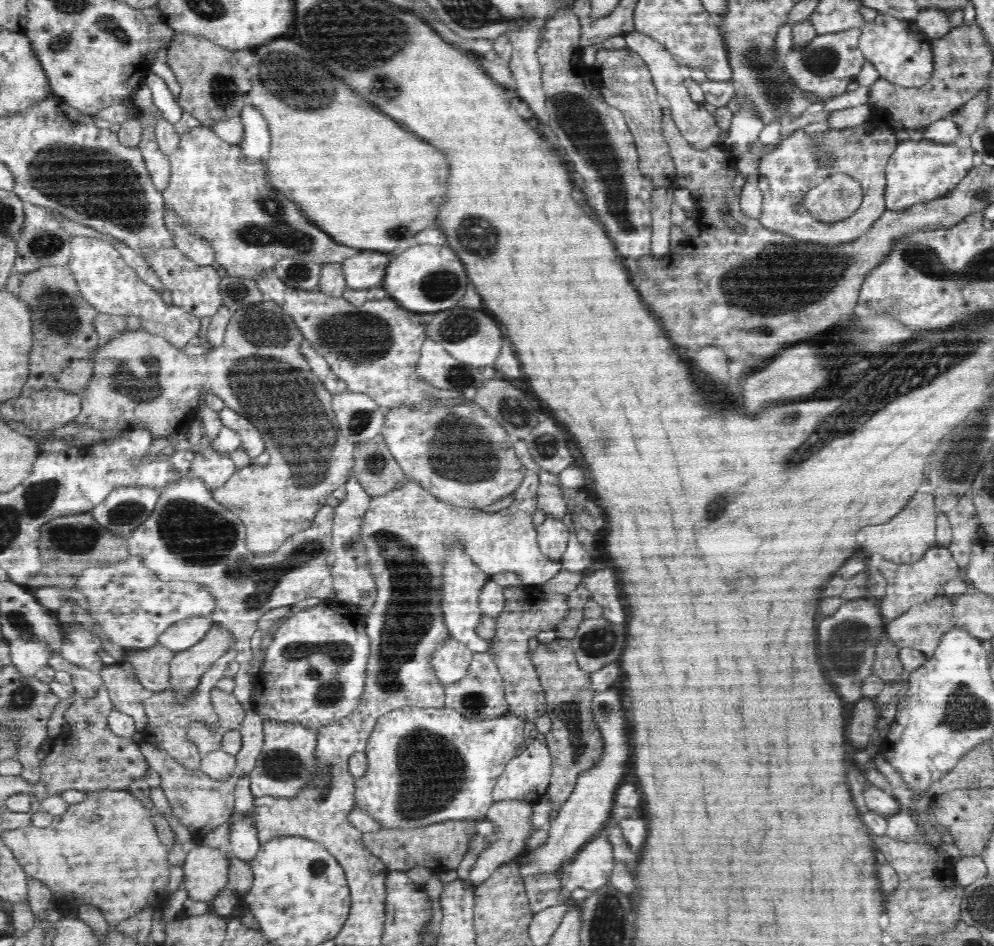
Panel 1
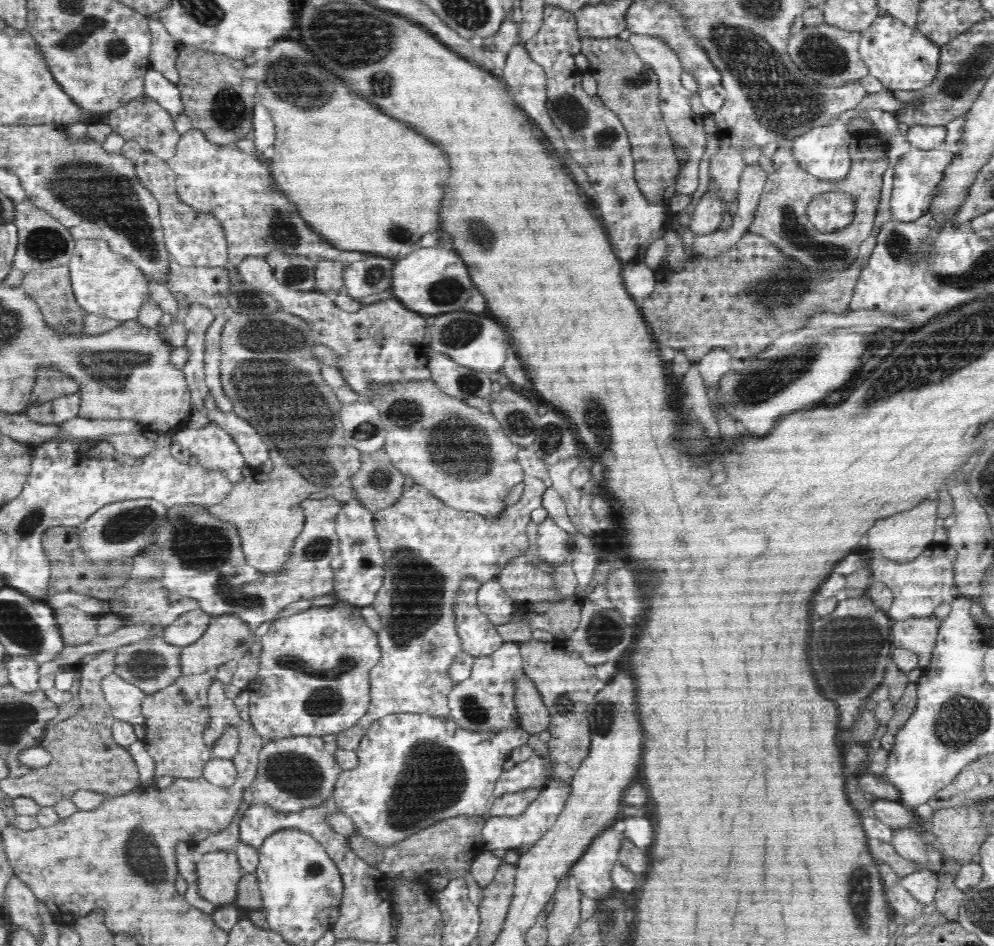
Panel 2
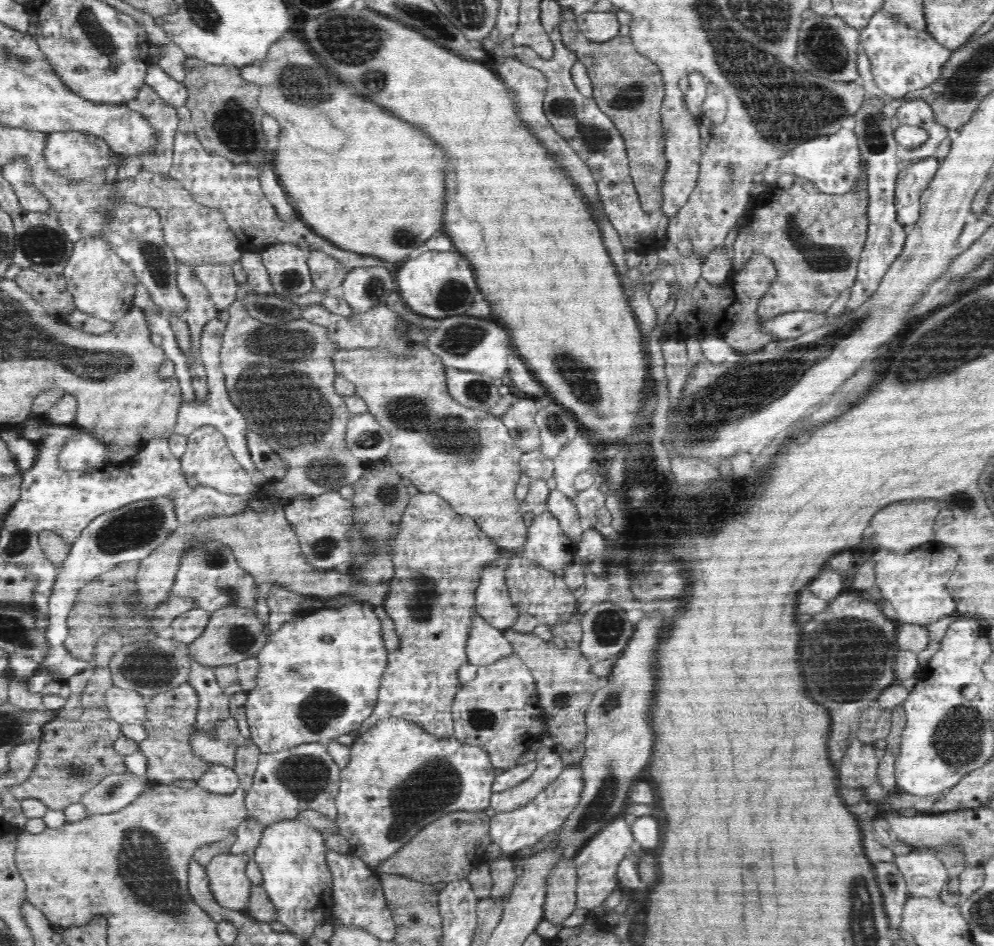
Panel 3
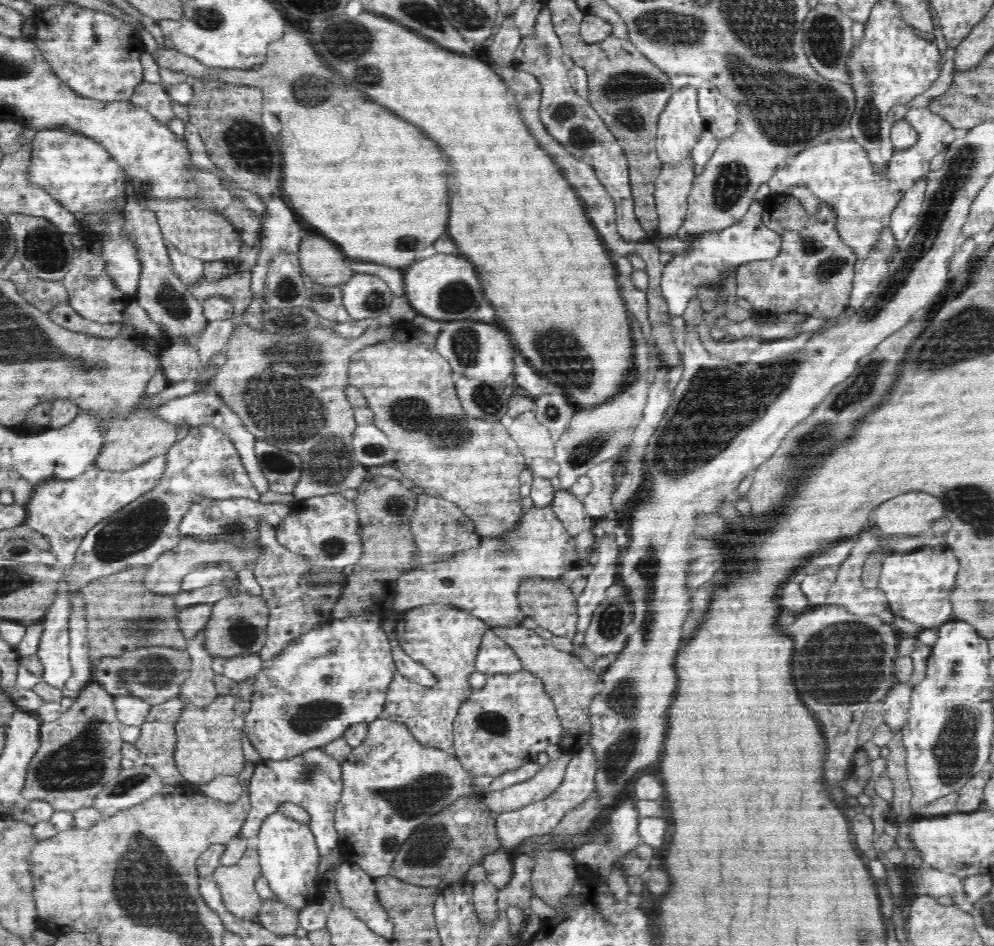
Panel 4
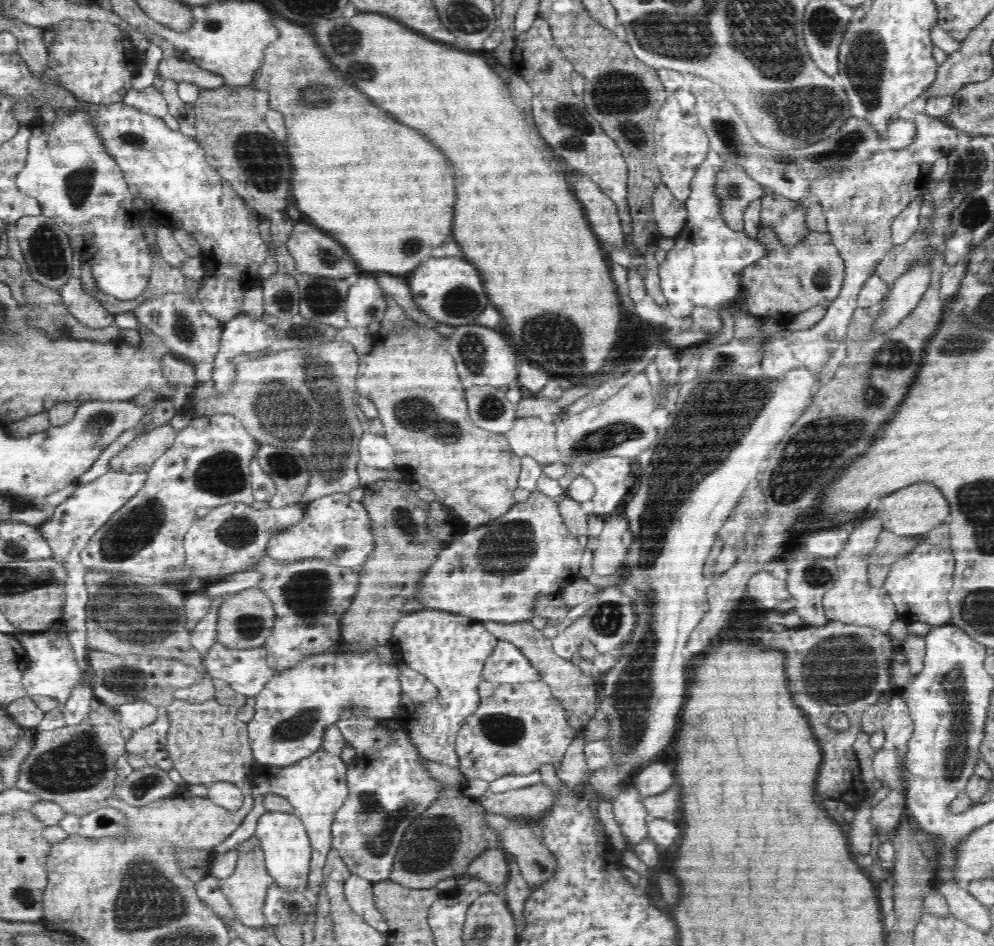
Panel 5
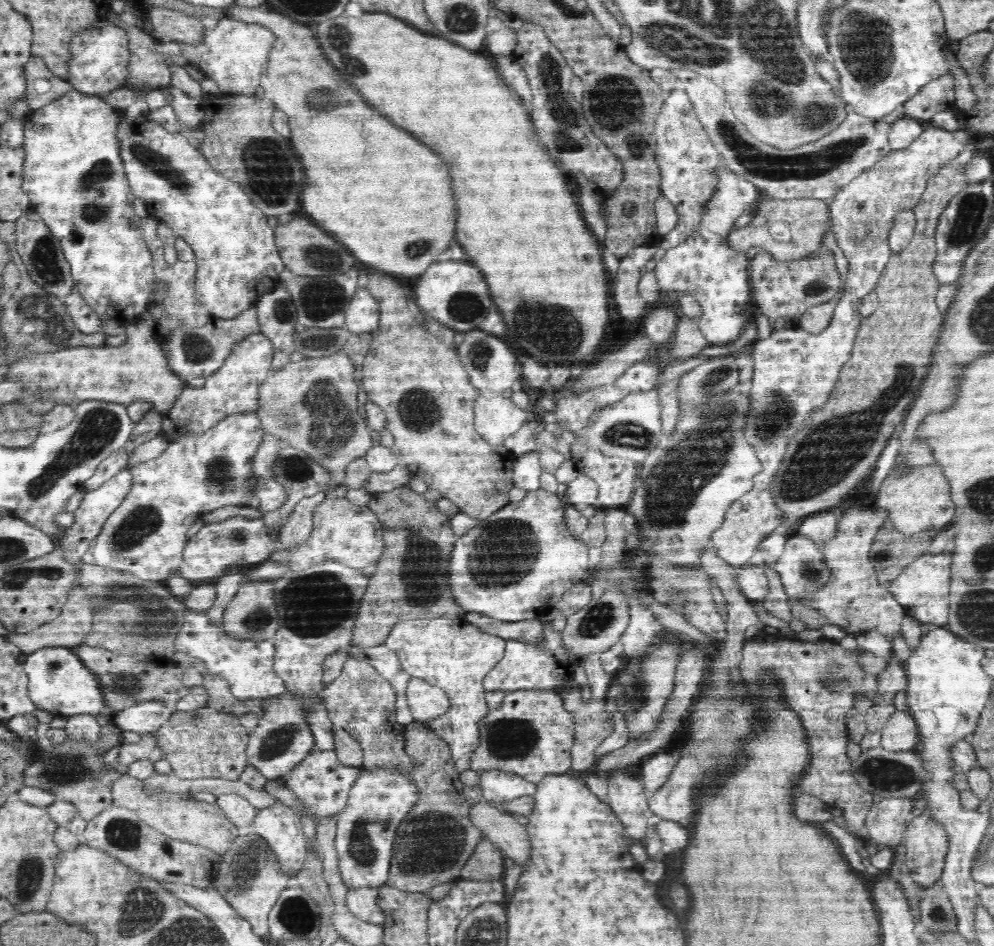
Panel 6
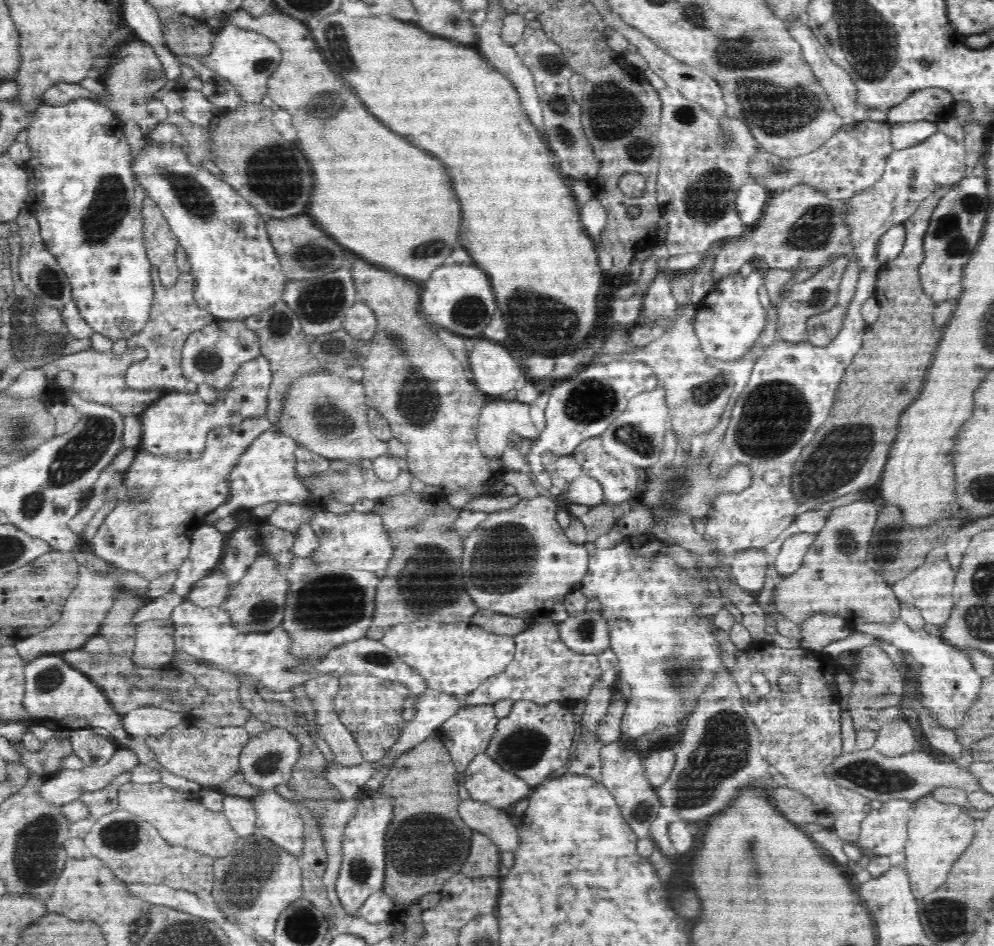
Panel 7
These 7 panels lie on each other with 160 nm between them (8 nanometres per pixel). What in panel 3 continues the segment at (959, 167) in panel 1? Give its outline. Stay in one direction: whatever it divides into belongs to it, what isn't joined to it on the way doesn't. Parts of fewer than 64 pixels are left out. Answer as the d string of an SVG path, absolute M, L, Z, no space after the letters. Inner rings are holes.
M933 155L899 172L894 196L898 222L911 227L919 219L922 192L930 184L940 162L942 160Z

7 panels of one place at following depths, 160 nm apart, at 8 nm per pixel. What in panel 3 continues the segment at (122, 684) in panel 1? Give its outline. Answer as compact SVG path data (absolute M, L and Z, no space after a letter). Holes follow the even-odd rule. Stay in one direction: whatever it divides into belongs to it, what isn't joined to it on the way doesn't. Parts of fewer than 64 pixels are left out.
M112 686L107 690L105 701L108 705L109 716L118 725L142 724L145 719L148 699L134 690Z

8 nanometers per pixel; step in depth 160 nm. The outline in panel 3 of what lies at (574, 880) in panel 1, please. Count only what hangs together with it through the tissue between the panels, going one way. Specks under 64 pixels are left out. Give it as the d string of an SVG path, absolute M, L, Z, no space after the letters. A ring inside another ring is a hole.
M626 815L614 818L606 828L576 852L574 856L577 866L576 908L587 908L590 911L603 904L610 896L610 892L618 888L617 866L627 856L626 852L636 847L630 820Z

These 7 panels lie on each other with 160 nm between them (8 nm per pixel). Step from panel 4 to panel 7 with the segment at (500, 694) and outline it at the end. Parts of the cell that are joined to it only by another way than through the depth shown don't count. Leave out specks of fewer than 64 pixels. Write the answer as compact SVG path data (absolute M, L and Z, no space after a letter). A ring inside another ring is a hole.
M516 700L510 714L499 719L485 753L504 770L535 787L560 773L561 768L566 766L574 742L577 719L572 709L558 701L540 705L534 701Z

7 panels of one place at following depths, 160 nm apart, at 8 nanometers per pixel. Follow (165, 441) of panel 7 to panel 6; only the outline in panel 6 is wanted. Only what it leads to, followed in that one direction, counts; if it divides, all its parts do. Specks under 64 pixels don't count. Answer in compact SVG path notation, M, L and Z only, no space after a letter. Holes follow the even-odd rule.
M262 334L251 335L241 341L224 365L206 377L203 388L193 388L188 384L174 406L162 412L161 433L170 443L178 442L184 436L200 436L230 414L256 412L260 404L259 386L268 378L274 352L274 345Z

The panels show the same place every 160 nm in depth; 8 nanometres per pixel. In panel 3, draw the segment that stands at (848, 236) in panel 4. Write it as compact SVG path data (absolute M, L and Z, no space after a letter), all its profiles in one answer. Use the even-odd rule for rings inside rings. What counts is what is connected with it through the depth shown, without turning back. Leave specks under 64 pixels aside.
M905 100L906 102L896 110L896 116L901 125L916 126L924 129L928 133L928 140L921 144L918 148L914 148L915 154L907 156L904 160L904 168L922 160L922 158L932 157L937 146L948 138L950 130L941 126L932 107L924 100ZM842 128L836 134L820 135L798 144L794 150L778 160L778 175L790 172L796 177L806 178L824 194L848 194L856 188L856 180L862 174L862 160L856 134Z

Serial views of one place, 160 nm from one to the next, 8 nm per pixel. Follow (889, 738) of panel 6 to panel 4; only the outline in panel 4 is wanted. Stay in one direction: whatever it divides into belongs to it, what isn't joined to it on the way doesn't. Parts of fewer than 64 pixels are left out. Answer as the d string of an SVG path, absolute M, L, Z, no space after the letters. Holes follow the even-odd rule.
M898 683L888 691L875 711L894 732L902 730L908 720L908 708L911 702L913 686L909 683Z

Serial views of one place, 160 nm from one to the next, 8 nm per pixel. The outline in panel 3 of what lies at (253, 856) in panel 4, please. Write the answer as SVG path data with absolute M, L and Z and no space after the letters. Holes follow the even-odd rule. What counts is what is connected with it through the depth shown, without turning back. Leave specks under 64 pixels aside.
M250 853L216 854L208 862L207 876L214 899L220 906L244 912L250 898L251 881L246 875Z

